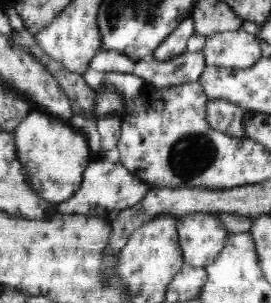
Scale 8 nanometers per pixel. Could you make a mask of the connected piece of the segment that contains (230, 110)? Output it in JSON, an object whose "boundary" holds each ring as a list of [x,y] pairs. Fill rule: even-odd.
{"boundary":[[[208,99],[206,115],[212,129],[217,129],[230,137],[244,139],[244,125],[248,111],[224,99]]]}

